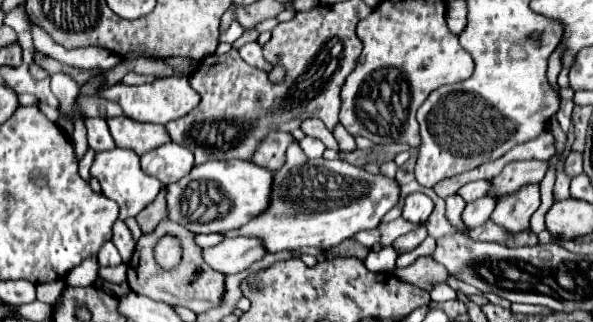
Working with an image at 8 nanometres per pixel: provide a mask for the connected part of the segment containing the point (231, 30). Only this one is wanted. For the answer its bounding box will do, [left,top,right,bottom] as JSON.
[218,23,244,43]

